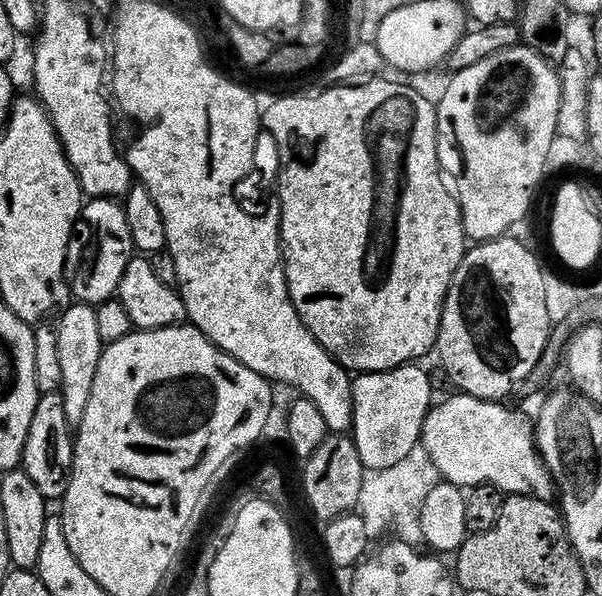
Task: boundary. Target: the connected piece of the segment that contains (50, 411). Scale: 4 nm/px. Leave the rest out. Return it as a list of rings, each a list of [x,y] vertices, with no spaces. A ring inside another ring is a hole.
[[[57,390],[42,393],[29,422],[29,434],[25,434],[21,471],[29,474],[30,480],[48,502],[55,502],[67,492],[67,479],[71,476],[74,456],[73,426],[65,418],[65,402],[61,402],[61,394]]]

